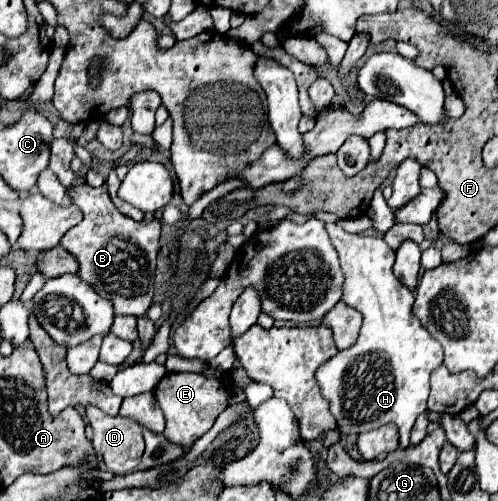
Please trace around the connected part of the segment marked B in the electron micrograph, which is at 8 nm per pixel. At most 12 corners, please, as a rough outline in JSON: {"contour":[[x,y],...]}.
{"contour":[[108,189],[70,191],[82,225],[62,237],[78,275],[146,317],[160,221],[122,215]]}

